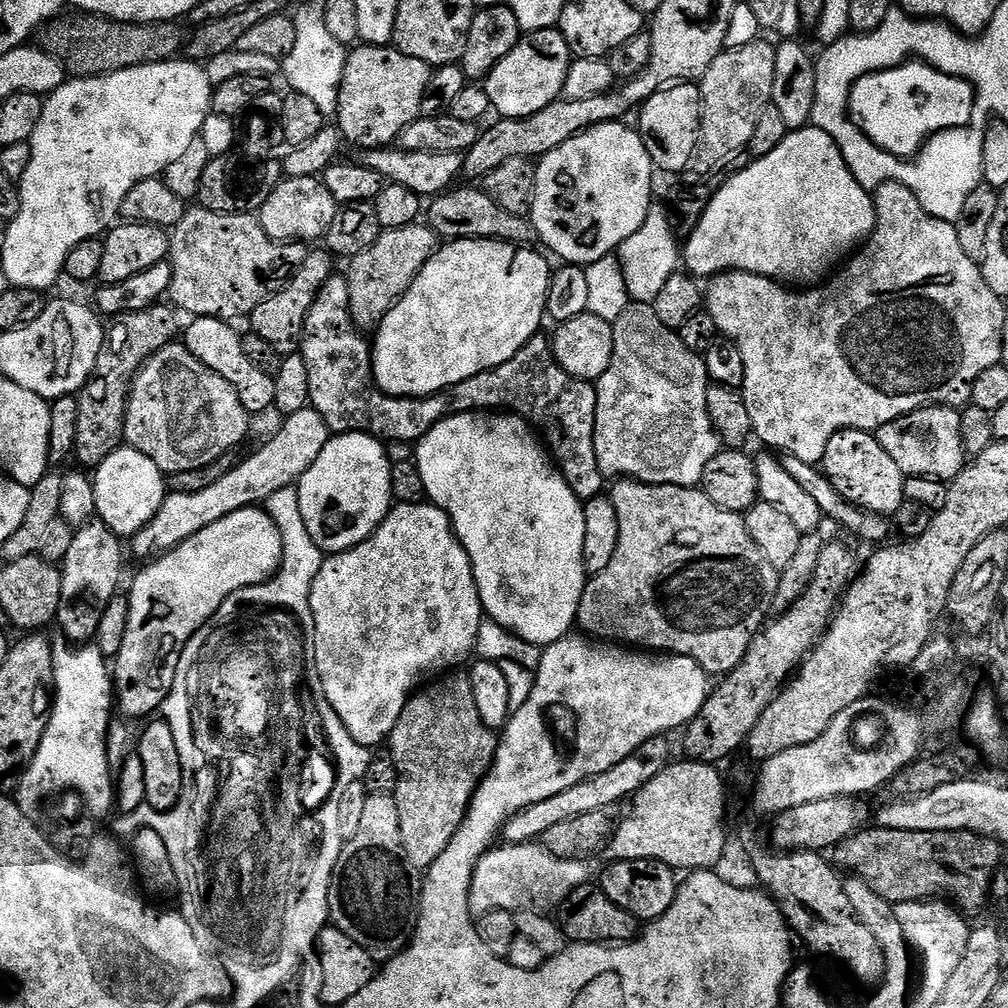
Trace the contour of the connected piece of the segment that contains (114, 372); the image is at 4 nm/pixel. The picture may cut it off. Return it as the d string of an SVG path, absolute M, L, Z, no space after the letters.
M161 302L152 304L146 310L127 312L111 321L112 328L110 324L105 331L104 345L98 354L97 364L88 383L78 393L80 406L74 460L80 463L77 465L81 469L95 470L125 443L124 423L132 381L154 353L173 343L181 335L182 323L180 324L179 318L181 319L175 307Z

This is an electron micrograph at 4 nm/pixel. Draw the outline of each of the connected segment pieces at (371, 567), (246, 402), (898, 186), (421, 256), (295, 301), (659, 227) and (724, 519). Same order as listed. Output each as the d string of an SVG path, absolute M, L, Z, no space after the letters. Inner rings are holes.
M431 502L423 504L397 503L388 513L388 517L376 527L370 538L366 538L358 546L345 552L337 552L325 559L322 570L318 570L318 578L314 578L308 605L314 618L314 632L310 636L310 648L316 651L316 667L314 673L322 682L326 701L334 710L334 714L342 720L350 737L367 748L375 749L376 744L383 745L391 736L402 710L406 706L408 697L413 695L425 683L427 672L444 674L449 670L456 670L460 663L476 650L476 639L480 633L480 623L486 618L484 607L480 605L478 586L474 578L474 570L462 542L456 537L450 518L441 508Z
M197 316L191 321L192 325L185 327L182 332L182 343L185 348L202 362L214 374L226 378L230 386L238 394L242 406L250 414L264 412L267 408L271 409L274 405L274 379L267 376L263 369L255 365L243 350L243 335L236 333L231 323L227 320L219 320L213 316Z
M885 180L883 184L878 185L874 190L874 203L876 225L872 235L827 282L809 287L807 290L793 290L779 280L733 270L711 277L709 284L712 285L707 285L706 288L706 311L714 318L717 333L723 339L732 340L734 346L738 346L738 351L742 354L742 363L746 366L742 391L746 410L750 410L750 422L755 439L777 448L777 450L772 449L777 453L802 458L802 462L819 465L826 454L830 438L834 438L834 434L843 432L846 428L875 433L877 428L886 426L886 422L894 422L899 416L905 416L919 408L943 404L945 408L963 409L971 401L977 378L984 371L990 370L990 366L999 364L1005 359L1003 357L1005 301L998 294L994 294L990 286L986 286L981 265L972 260L970 254L966 254L966 250L962 250L962 246L958 243L955 223L934 218L924 209L922 202L918 202L914 190L910 190L897 180Z
M417 222L402 226L398 230L381 231L378 242L370 250L351 257L352 264L346 271L348 289L350 290L350 314L352 321L361 332L368 334L379 328L381 322L390 314L390 310L410 290L414 278L426 266L426 262L435 254L438 237L427 223Z
M327 250L319 251L309 251L306 262L302 262L302 266L292 275L292 279L280 291L266 298L266 302L259 304L251 314L251 331L269 343L280 358L299 353L300 341L304 338L306 314L310 314L310 306L314 306L318 290L334 274L332 253Z
M653 203L651 210L646 214L646 222L626 238L618 249L622 274L626 278L626 290L629 301L637 304L652 304L658 298L662 286L675 274L682 264L682 244L674 227L674 221L669 209Z
M627 478L613 484L616 485L612 492L610 488L610 498L618 513L618 547L610 566L584 585L576 615L579 631L600 642L619 642L656 654L689 656L709 677L727 677L742 662L757 632L765 627L768 612L773 611L779 571L754 546L743 515L714 506L699 487L642 484Z

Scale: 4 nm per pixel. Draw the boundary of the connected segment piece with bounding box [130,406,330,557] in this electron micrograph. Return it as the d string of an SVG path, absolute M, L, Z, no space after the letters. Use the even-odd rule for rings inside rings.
M311 406L298 410L298 414L283 417L282 423L284 425L253 456L241 459L235 468L218 478L214 486L206 486L206 490L198 490L198 494L168 492L158 514L154 514L152 521L131 537L131 555L133 552L136 556L151 557L153 554L166 553L186 542L186 538L198 534L198 530L226 518L226 514L263 505L270 494L278 494L278 490L293 487L299 482L306 470L318 462L318 454L322 454L328 445L330 433L322 414L315 412Z

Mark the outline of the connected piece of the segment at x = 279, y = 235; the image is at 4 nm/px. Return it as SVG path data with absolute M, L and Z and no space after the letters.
M293 176L281 180L279 186L266 198L260 208L258 219L262 230L270 234L270 238L281 242L316 242L323 241L324 235L330 230L330 222L334 222L338 205L334 194L326 190L323 179L294 178Z

